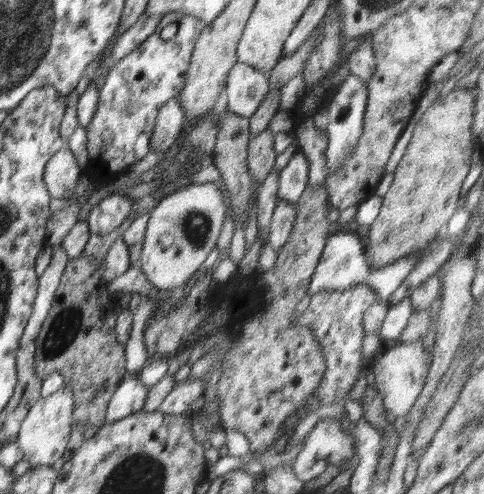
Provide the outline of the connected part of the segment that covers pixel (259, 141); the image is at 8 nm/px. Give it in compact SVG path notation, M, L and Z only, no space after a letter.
M268 128L258 137L250 138L247 147L247 166L252 178L261 186L268 173L275 166L276 153L274 150L275 134Z

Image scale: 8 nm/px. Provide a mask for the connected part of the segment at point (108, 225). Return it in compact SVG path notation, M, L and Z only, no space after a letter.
M121 194L104 197L92 208L87 223L90 235L104 237L113 232L132 212L133 198Z

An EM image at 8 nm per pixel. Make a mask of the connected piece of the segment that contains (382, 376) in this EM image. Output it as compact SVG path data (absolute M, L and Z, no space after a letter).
M422 342L400 343L370 363L368 369L374 372L375 387L383 398L385 409L392 417L404 417L410 412L424 389L432 358L433 353L424 349Z

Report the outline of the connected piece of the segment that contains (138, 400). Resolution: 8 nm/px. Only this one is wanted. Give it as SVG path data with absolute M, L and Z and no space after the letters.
M125 376L110 399L105 414L105 424L112 424L142 411L148 389L139 379Z

